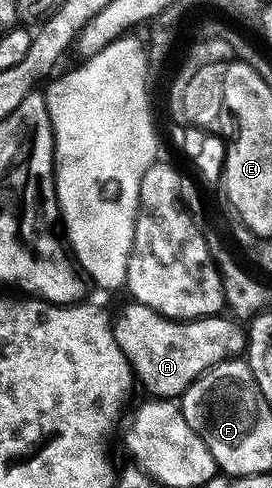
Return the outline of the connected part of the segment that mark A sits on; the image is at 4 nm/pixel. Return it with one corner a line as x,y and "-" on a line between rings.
130,303
119,314
114,314
113,328
115,338
131,364
131,372
148,389
150,396
155,399
179,399
183,392
198,379
202,373
208,373
217,363
238,358
247,348
247,335
238,320
227,315
213,317
196,317
194,319
176,319
163,317
147,305

